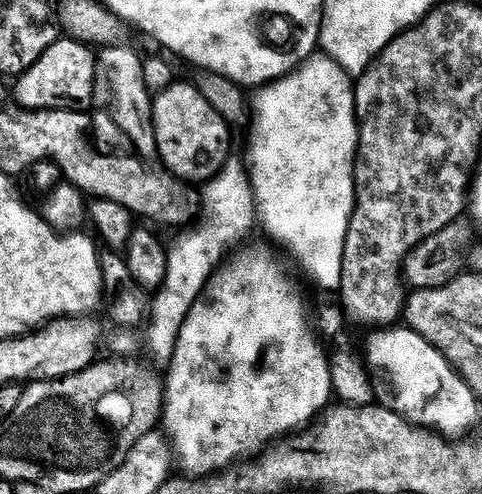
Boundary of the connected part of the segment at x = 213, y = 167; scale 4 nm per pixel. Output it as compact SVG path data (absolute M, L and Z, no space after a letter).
M178 81L168 86L162 94L152 99L153 131L155 132L156 153L161 153L168 173L174 179L187 178L191 182L205 184L217 177L225 162L231 157L229 150L230 123L215 112L196 85Z

